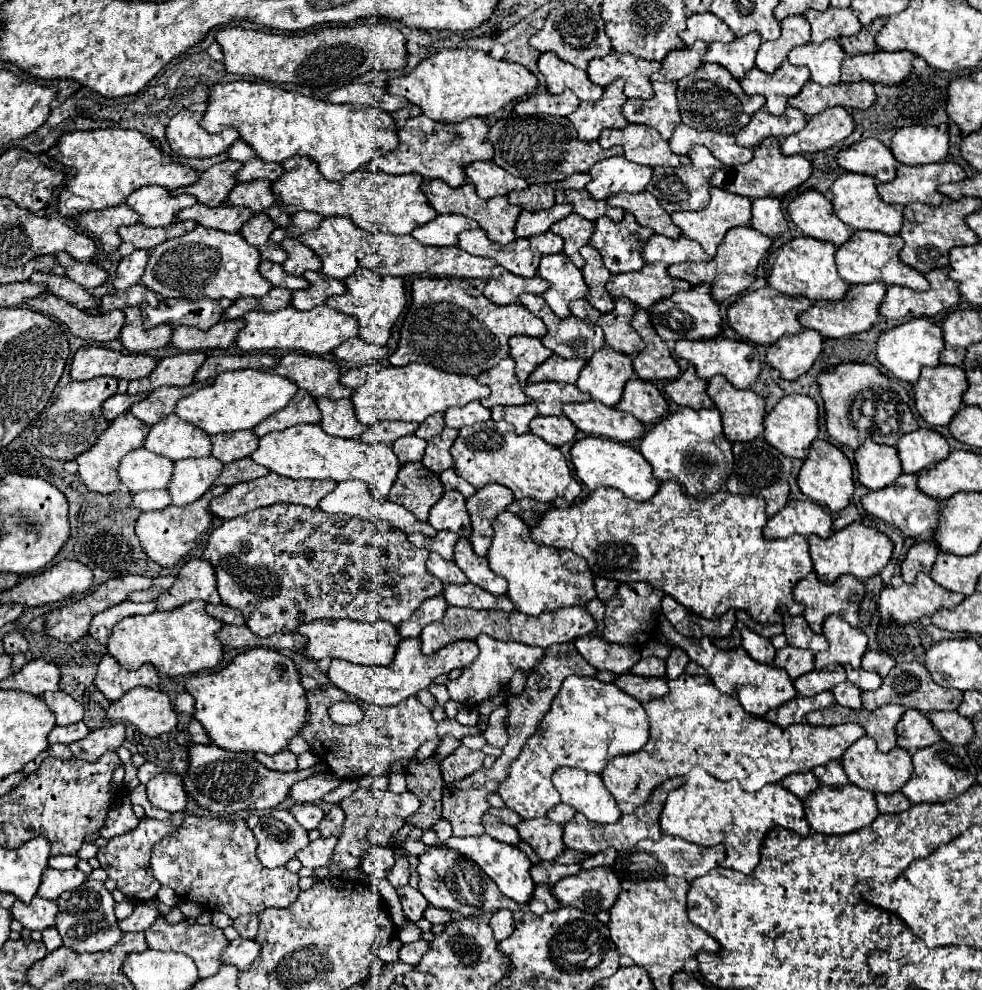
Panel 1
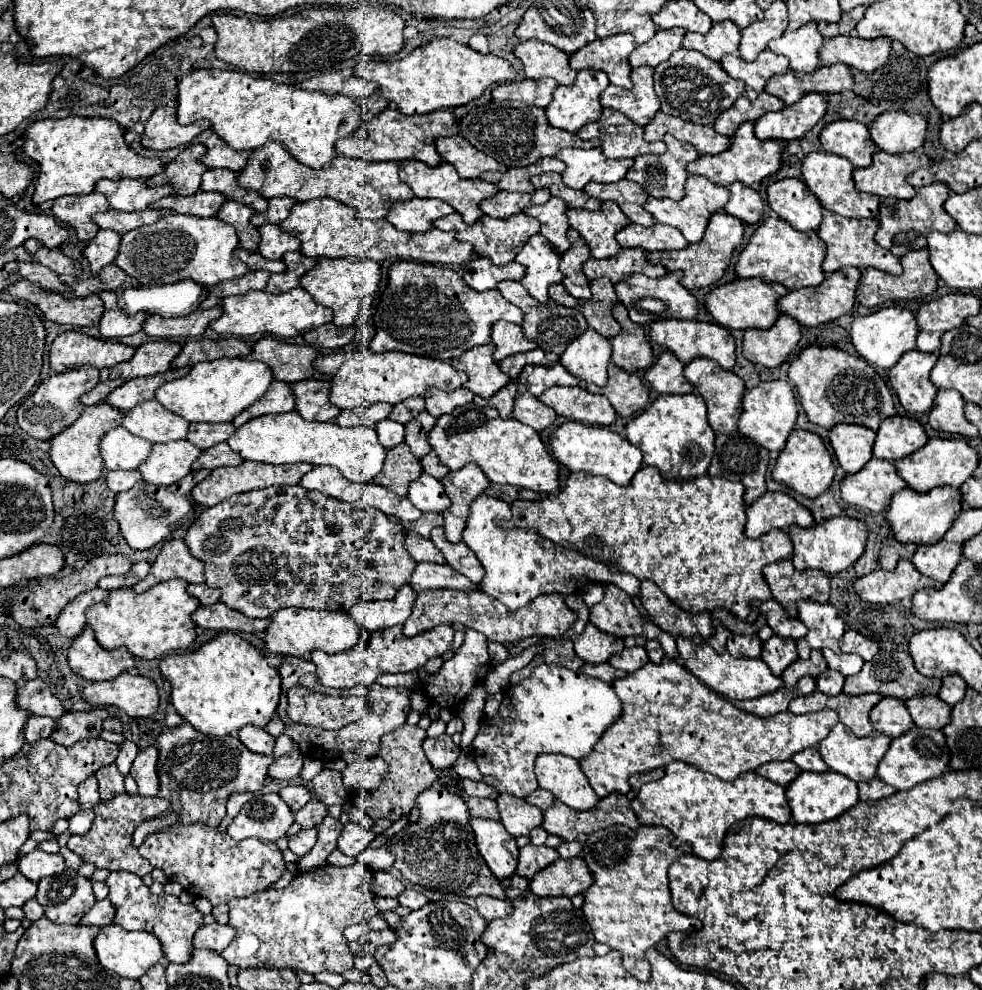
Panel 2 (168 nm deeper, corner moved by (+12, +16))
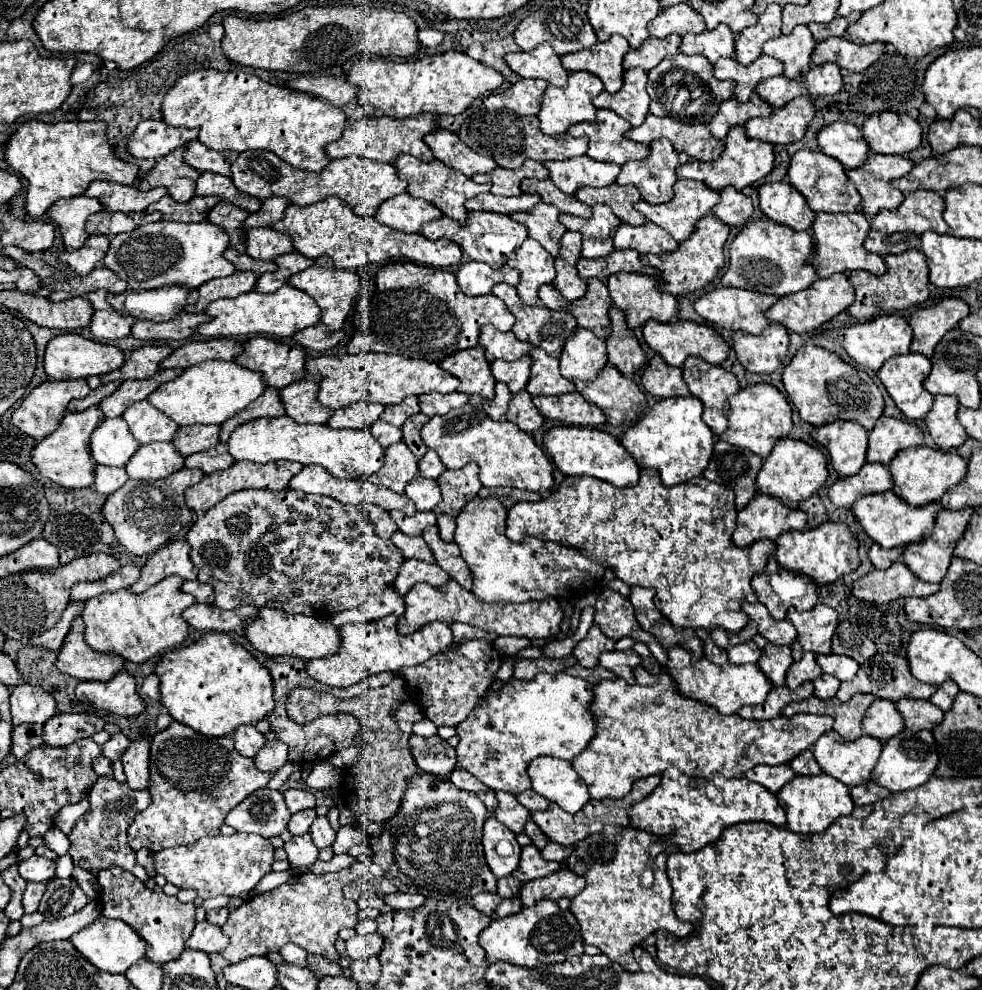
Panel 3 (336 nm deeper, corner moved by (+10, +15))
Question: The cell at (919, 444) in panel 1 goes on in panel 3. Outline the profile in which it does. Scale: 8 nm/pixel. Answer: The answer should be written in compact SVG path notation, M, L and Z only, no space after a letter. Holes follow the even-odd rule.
M880 417L876 427L870 431L868 443L868 461L876 461L888 465L898 451L908 447L918 447L924 441L924 433L910 421L894 419L894 417Z

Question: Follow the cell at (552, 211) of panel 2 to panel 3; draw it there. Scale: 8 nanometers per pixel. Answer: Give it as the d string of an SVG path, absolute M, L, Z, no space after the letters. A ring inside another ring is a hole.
M538 203L530 211L512 213L512 219L524 223L532 239L536 239L552 257L560 253L560 237L566 233L564 225L558 221L558 209L548 203Z

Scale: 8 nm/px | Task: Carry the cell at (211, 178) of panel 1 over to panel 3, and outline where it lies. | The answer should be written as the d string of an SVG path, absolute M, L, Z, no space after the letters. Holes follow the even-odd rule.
M180 147L162 157L152 167L152 171L148 171L142 179L138 179L136 187L140 187L142 191L150 191L154 187L164 185L172 199L188 201L194 197L194 185L198 175L200 173L196 169L184 165L184 147Z

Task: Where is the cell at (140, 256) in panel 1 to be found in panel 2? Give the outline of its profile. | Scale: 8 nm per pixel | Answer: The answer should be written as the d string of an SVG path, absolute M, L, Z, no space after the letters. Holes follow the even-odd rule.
M98 230L96 238L88 242L88 246L82 250L82 254L90 262L92 274L98 274L106 264L114 262L114 256L118 254L118 240L120 236L110 230Z

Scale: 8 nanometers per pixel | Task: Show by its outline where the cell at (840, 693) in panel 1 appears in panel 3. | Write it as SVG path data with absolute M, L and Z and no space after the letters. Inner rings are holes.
M824 673L820 679L814 679L814 687L816 687L816 691L814 691L816 697L820 697L820 699L830 699L830 697L834 697L834 695L838 693L840 681L836 681L836 677Z

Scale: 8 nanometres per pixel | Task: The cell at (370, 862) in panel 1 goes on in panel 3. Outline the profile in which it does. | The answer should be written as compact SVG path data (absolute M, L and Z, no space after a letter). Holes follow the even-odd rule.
M346 825L338 831L332 849L334 853L348 853L354 845L360 845L364 839L366 839L366 831L362 825Z

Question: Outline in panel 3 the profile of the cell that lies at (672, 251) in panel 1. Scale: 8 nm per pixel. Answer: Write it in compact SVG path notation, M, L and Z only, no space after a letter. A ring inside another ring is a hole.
M646 221L642 227L622 223L614 233L614 249L636 249L640 255L668 253L676 247L678 241L652 221Z

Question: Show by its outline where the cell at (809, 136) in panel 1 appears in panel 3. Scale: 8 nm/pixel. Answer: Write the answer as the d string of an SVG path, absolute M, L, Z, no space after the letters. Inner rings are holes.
M798 97L792 99L788 105L774 109L768 117L750 119L744 127L746 135L752 139L766 141L772 145L790 145L804 137L814 115L814 101L810 97Z

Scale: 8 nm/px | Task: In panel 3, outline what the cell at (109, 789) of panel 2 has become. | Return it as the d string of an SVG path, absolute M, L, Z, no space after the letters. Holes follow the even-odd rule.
M98 757L94 761L94 771L96 775L104 775L104 777L114 777L114 771L112 771L112 761L108 761L106 757Z

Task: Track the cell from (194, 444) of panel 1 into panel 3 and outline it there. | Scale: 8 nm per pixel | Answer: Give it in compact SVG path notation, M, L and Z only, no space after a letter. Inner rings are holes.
M138 401L124 411L124 421L130 427L130 433L142 445L152 441L172 441L178 431L178 425L152 407L148 401Z

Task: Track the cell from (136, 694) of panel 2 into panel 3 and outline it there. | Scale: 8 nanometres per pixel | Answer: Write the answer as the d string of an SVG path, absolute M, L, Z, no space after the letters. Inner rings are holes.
M126 671L110 681L80 681L76 687L78 701L90 701L96 709L104 709L122 717L140 715L146 709L144 699L136 691L136 679Z

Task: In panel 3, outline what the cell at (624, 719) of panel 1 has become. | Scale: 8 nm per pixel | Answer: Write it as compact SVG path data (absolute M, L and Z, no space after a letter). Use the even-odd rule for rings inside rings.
M538 673L530 681L510 679L506 681L500 691L488 691L486 707L474 707L472 713L462 721L458 729L460 745L456 747L458 753L458 767L470 771L478 781L482 781L492 791L508 791L508 793L522 793L530 789L528 777L528 763L538 755L550 755L572 761L580 755L590 741L596 737L596 717L590 713L592 707L592 683L580 677L572 677L566 673Z

